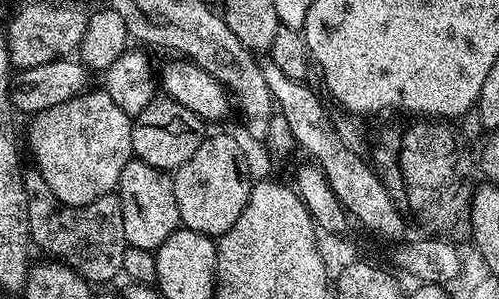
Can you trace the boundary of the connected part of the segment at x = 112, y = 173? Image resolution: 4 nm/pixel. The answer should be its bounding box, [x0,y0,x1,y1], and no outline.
[32,91,133,205]

